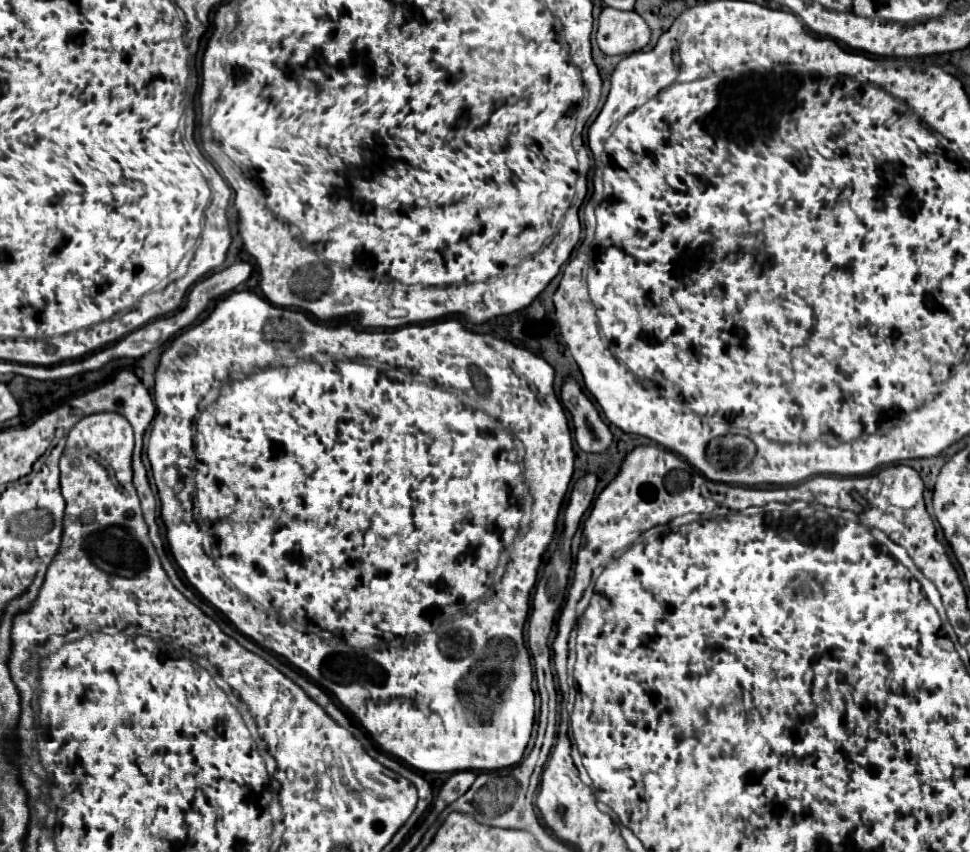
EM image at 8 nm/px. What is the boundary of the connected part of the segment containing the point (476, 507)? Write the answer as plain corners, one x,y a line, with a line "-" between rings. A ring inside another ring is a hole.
244,290
244,292
232,292
232,294
230,294
230,296
226,296
226,298
224,298
224,300
220,300
220,302
218,302
218,304
216,304
216,308
214,308
214,312
212,312
212,314
210,314
210,316
208,316
208,318
206,318
206,320
202,320
202,322
200,322
200,324
196,324
196,326
192,326
192,328
188,328
188,330
186,330
186,332
182,332
182,333
181,333
181,334
180,334
180,335
179,335
179,336
178,336
178,337
175,337
175,338
174,338
174,342
171,342
171,343
170,343
170,346
168,346
168,348
166,348
166,352
164,352
164,354
162,354
162,356
160,356
160,364
158,364
158,368
156,368
156,380
154,380
154,402
156,402
156,408
158,408
158,410
160,410
160,414
158,414
158,416
156,416
156,420
154,420
154,424
152,424
152,434
150,434
150,440
148,440
148,444
147,444
147,447
146,447
146,453
147,453
147,456
148,456
148,460
149,460
149,461
150,461
150,464
151,464
151,466
150,466
150,468
151,468
151,469
152,469
152,478
154,478
154,484
156,484
156,488
158,488
158,496
160,496
160,504
162,504
162,506
160,506
160,514
162,514
162,520
164,520
164,526
166,526
166,538
168,538
168,544
170,544
170,552
172,552
172,556
174,556
174,560
176,560
176,564
178,564
178,566
180,566
180,570
182,570
182,572
184,572
184,576
186,576
186,580
188,580
188,582
190,582
190,584
192,584
192,586
194,586
194,588
196,588
196,590
198,590
198,592
200,592
200,594
202,594
202,596
204,596
204,598
206,598
206,600
208,600
208,602
212,602
212,604
214,604
214,606
216,606
216,608
218,608
218,610
222,610
222,612
224,612
224,614
226,614
226,616
228,616
228,618
230,618
230,620
232,620
232,624
234,624
234,626
236,626
236,628
238,628
238,630
240,630
240,632
242,632
242,634
244,634
244,636
246,636
246,638
250,638
250,640
254,640
254,642
256,642
256,644
260,644
260,646
262,646
262,648
266,648
266,650
269,650
269,651
271,651
271,652
272,652
272,653
274,653
274,654
275,654
275,655
278,655
278,656
280,656
280,657
282,657
282,658
286,658
286,660
288,660
288,662
290,662
290,664
292,664
292,666
294,666
294,668
298,668
298,670
300,670
300,672
304,672
304,674
306,674
306,676
310,676
310,678
314,678
314,682
316,682
316,684
318,684
318,686
320,686
320,688
324,688
324,690
326,690
326,692
330,692
330,694
332,694
332,696
334,696
334,698
336,698
336,700
338,700
338,702
340,702
340,704
342,704
342,706
344,706
344,708
346,708
346,710
348,710
348,712
350,712
350,714
352,714
352,716
354,716
354,718
356,718
356,720
358,720
358,722
360,722
360,724
362,724
362,726
364,726
364,730
366,730
366,732
368,732
368,734
370,734
370,738
372,738
372,740
374,740
374,742
376,742
376,746
378,746
378,748
380,748
380,750
382,750
382,752
384,752
384,754
388,754
388,756
394,756
394,758
400,758
400,760
402,760
402,762
404,762
404,764
408,764
408,766
410,766
410,768
414,768
414,770
422,770
422,772
456,772
456,770
458,770
458,772
462,772
462,770
472,770
472,772
478,772
478,770
498,770
498,768
506,768
506,766
514,766
514,764
518,764
518,762
520,762
520,760
522,760
522,756
524,756
524,750
526,750
526,746
528,746
528,742
530,742
530,734
532,734
532,726
534,726
534,692
532,692
532,678
534,678
534,674
532,674
532,662
530,662
530,654
528,654
528,650
526,650
526,646
524,646
524,634
522,634
522,632
524,632
524,624
526,624
526,618
528,618
528,608
530,608
530,604
528,604
528,602
530,602
530,590
532,590
532,588
534,588
534,582
536,582
536,572
538,572
538,566
540,566
540,562
542,562
542,554
544,554
544,552
546,552
546,548
548,548
548,544
550,544
550,542
552,542
552,536
554,536
554,524
556,524
556,518
558,518
558,510
560,510
560,504
562,504
562,500
564,500
564,496
566,496
566,490
568,490
568,484
570,484
570,480
572,480
572,472
574,472
574,450
572,450
572,436
570,436
570,428
568,428
568,420
566,420
566,414
564,414
564,408
562,408
562,404
560,404
560,402
558,402
558,398
556,398
556,394
554,394
554,388
552,388
552,382
554,382
554,370
552,370
552,366
550,366
550,364
548,364
548,362
546,362
546,360
542,360
542,358
540,358
540,356
536,356
536,354
532,354
532,352
528,352
528,350
524,350
524,348
518,348
518,346
514,346
514,344
510,344
510,342
504,342
504,340
498,340
498,338
494,338
494,336
490,336
490,334
472,334
472,332
468,332
468,330
466,330
466,328
464,328
464,326
462,326
462,322
458,322
458,320
444,320
444,322
434,322
434,324
426,324
426,326
404,326
404,328
402,328
402,330
390,330
390,332
388,332
388,330
384,330
384,332
372,332
372,330
368,330
368,332
366,332
366,330
360,330
360,328
352,328
352,326
344,326
344,328
336,328
336,326
328,326
328,324
318,324
318,322
314,322
314,320
310,320
310,318
308,318
308,316
306,316
306,314
304,314
304,312
296,312
296,310
284,310
284,308
276,308
276,306
272,306
272,304
270,304
270,302
266,302
266,300
264,300
264,298
262,298
262,296
258,296
258,294
256,294
256,293
255,293
255,292
246,292
246,290
-
320,354
326,354
326,356
328,356
328,360
324,360
324,358
320,358
-
398,368
406,368
406,370
410,370
410,372
416,372
416,374
418,374
418,376
422,376
422,378
428,378
428,380
432,380
432,382
436,382
436,384
440,384
440,386
444,386
444,388
438,388
438,386
436,386
436,384
430,384
430,382
424,382
424,380
422,380
422,378
418,378
418,376
414,376
414,374
404,374
404,372
402,372
402,370
398,370
-
232,588
234,588
234,590
238,590
238,592
240,592
240,594
244,594
244,596
248,596
248,598
250,598
250,600
252,600
252,602
256,602
256,604
260,604
260,606
266,606
266,608
270,608
270,614
268,614
268,610
266,610
266,612
264,612
264,608
256,608
256,604
252,604
252,602
244,602
244,600
240,600
240,596
236,596
236,592
232,592
-
456,612
462,612
462,630
458,630
458,628
450,628
450,626
448,626
448,624
446,624
446,622
444,622
444,620
446,620
446,618
450,618
450,616
454,616
454,614
456,614

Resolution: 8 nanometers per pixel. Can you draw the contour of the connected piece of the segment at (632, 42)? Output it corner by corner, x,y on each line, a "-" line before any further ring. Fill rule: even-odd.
604,8
598,16
596,42
608,56
632,54
642,50
650,40
650,28
634,10
622,12

